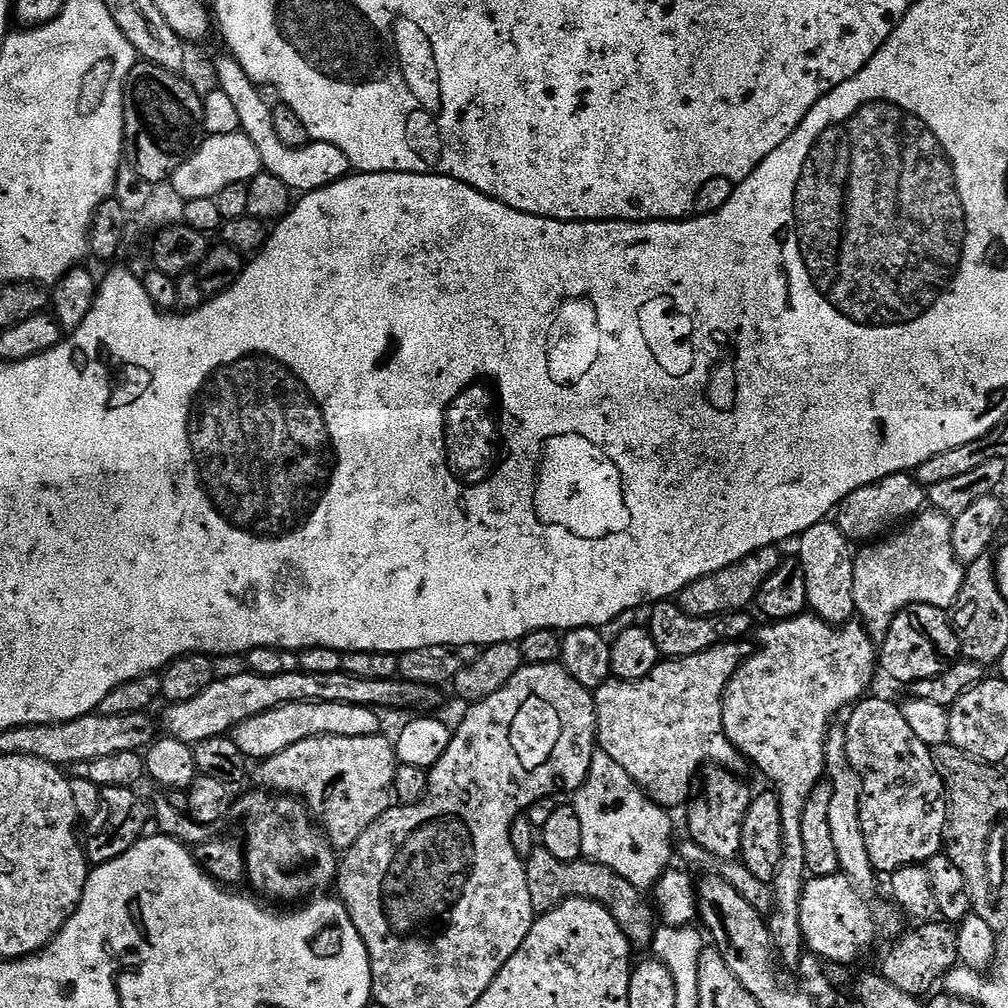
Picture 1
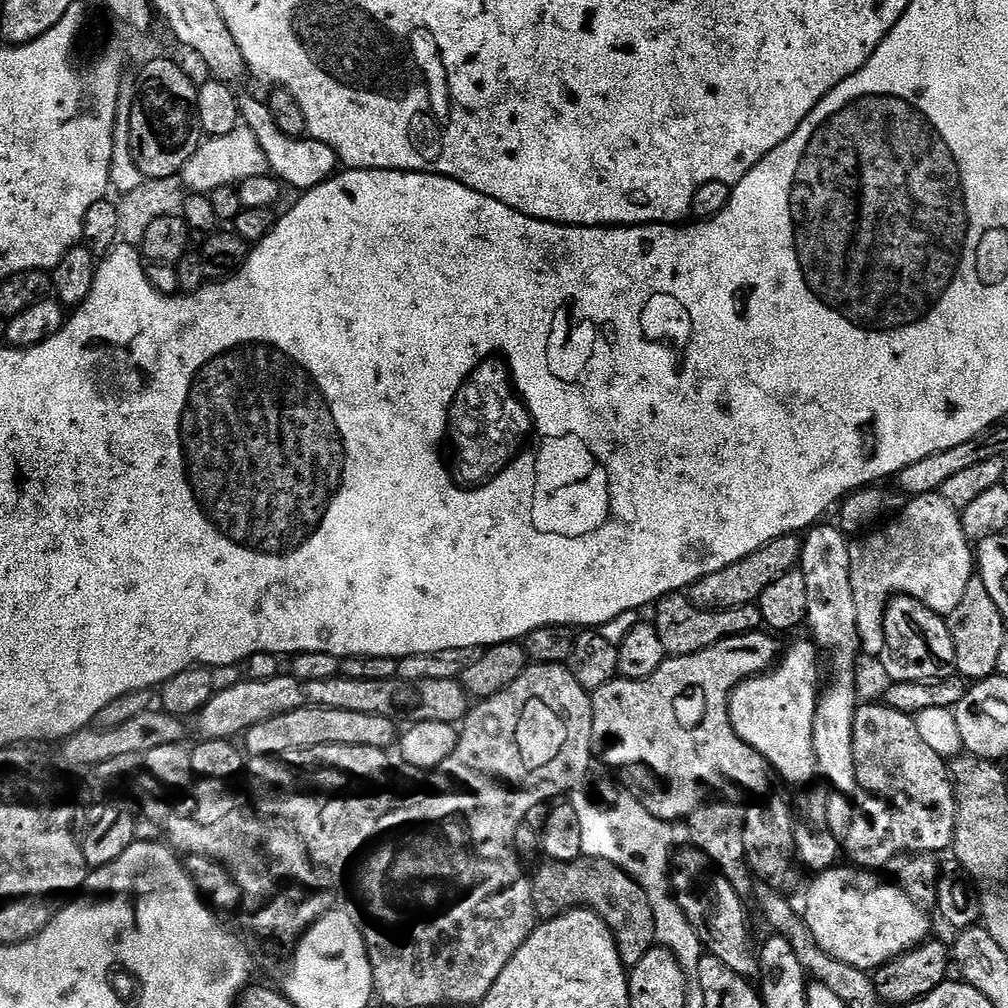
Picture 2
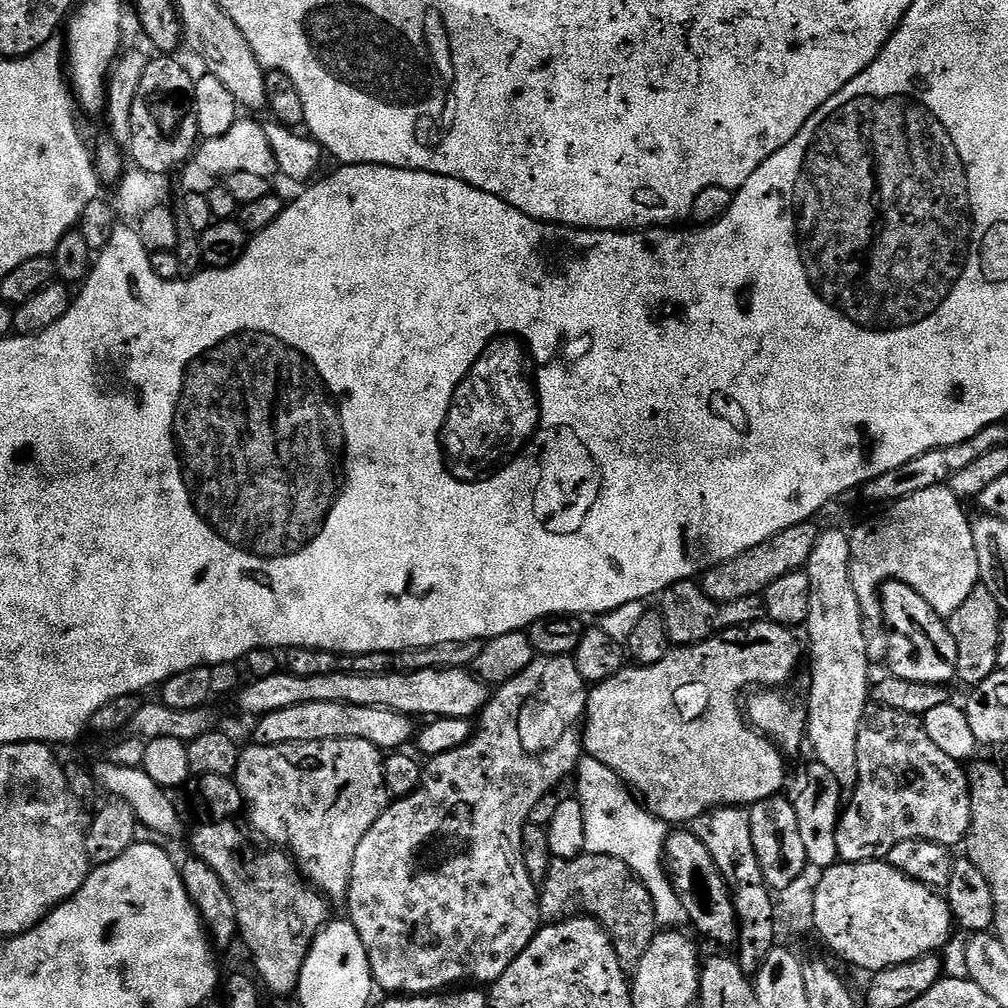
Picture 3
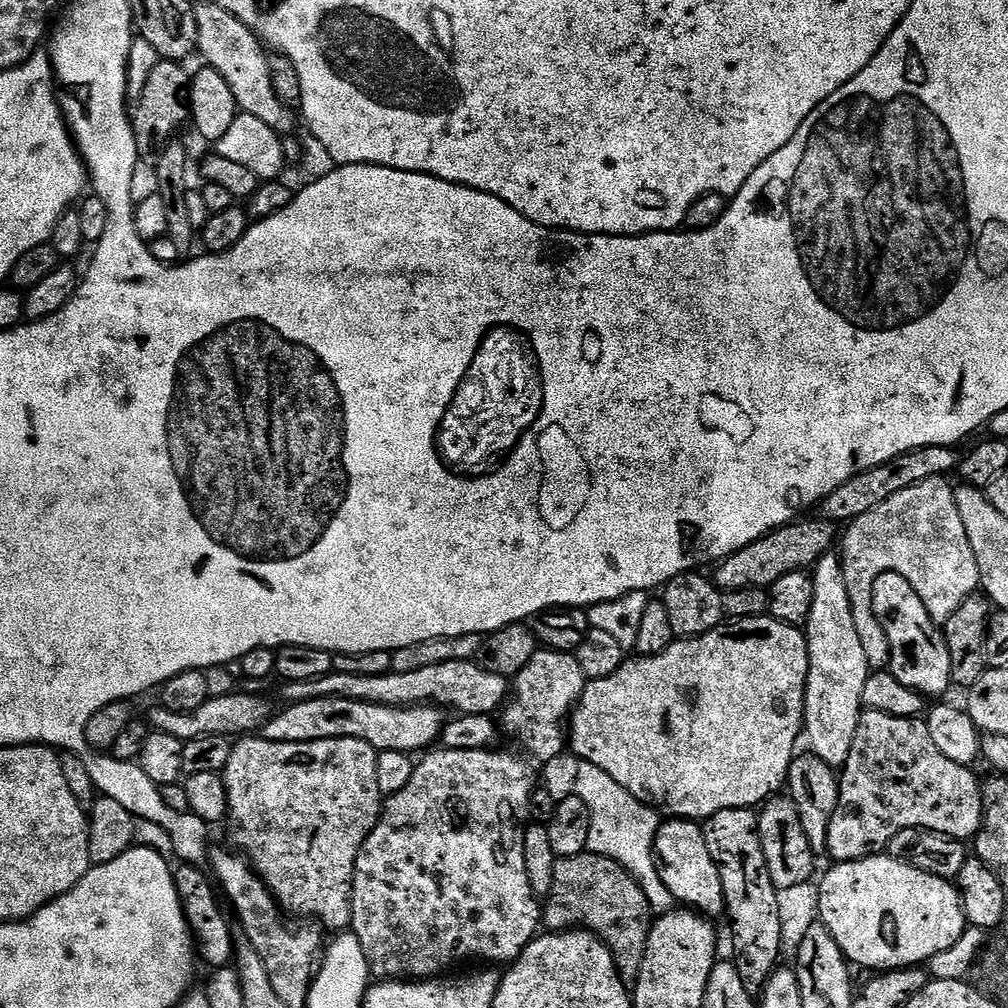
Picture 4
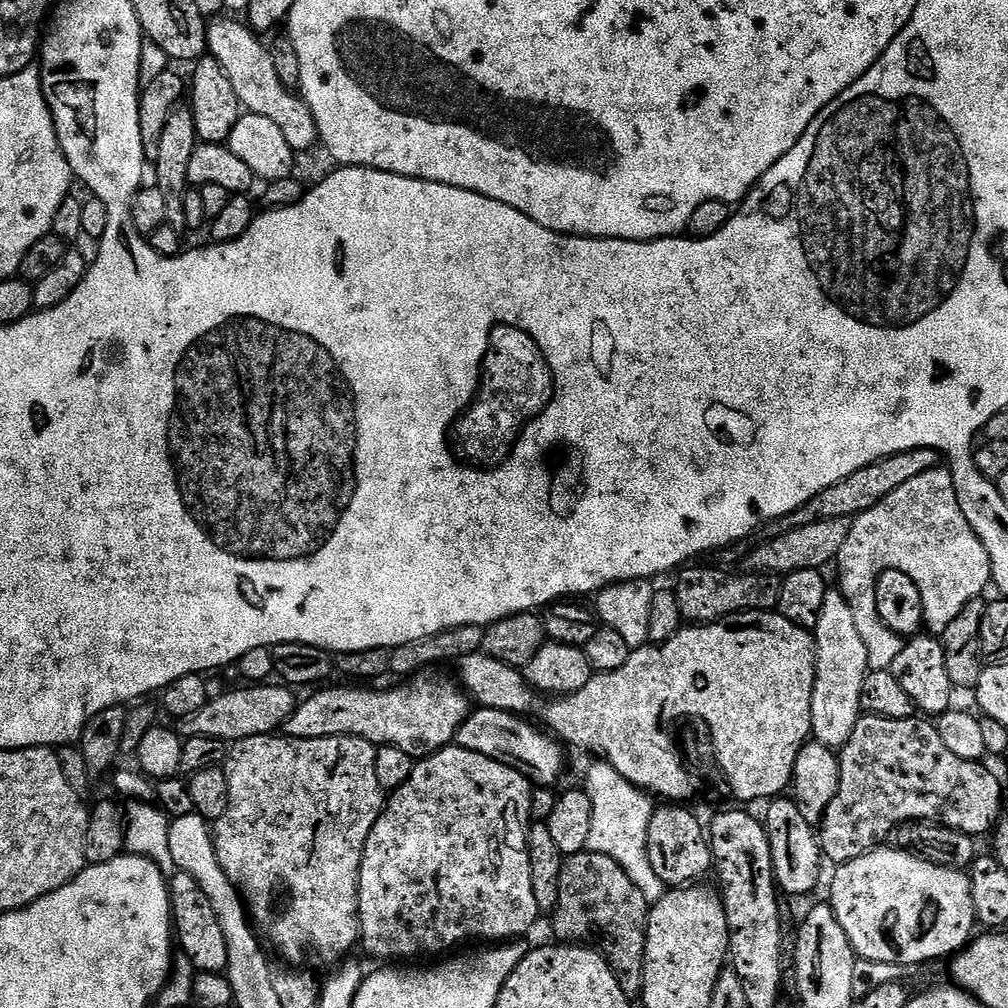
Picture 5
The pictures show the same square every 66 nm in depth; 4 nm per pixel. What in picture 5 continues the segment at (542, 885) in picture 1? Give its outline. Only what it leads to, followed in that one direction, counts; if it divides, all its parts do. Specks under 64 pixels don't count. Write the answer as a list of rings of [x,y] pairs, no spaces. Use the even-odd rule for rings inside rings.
[[[582,851],[565,859],[562,874],[558,878],[558,906],[550,913],[552,932],[557,941],[577,946],[588,946],[592,940],[600,940],[599,951],[604,953],[610,970],[614,970],[614,978],[618,978],[618,986],[630,998],[636,998],[644,991],[644,947],[646,946],[646,930],[648,929],[649,902],[642,898],[642,890],[630,882],[630,874],[614,862],[614,858],[606,858],[606,854]]]

